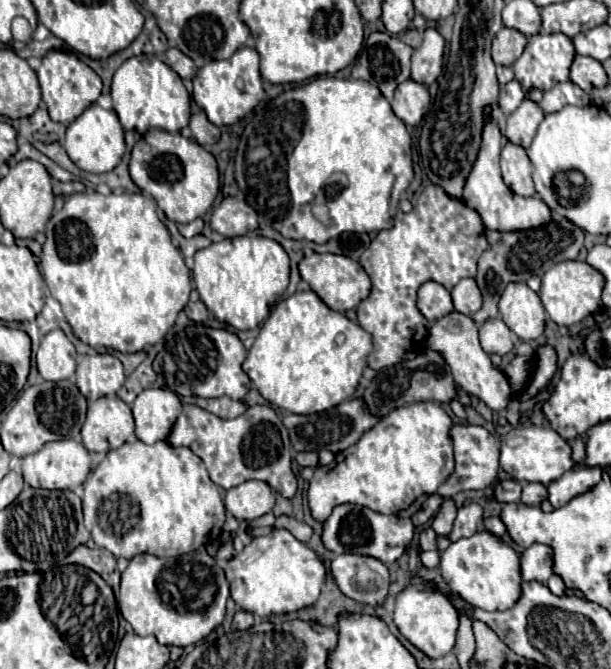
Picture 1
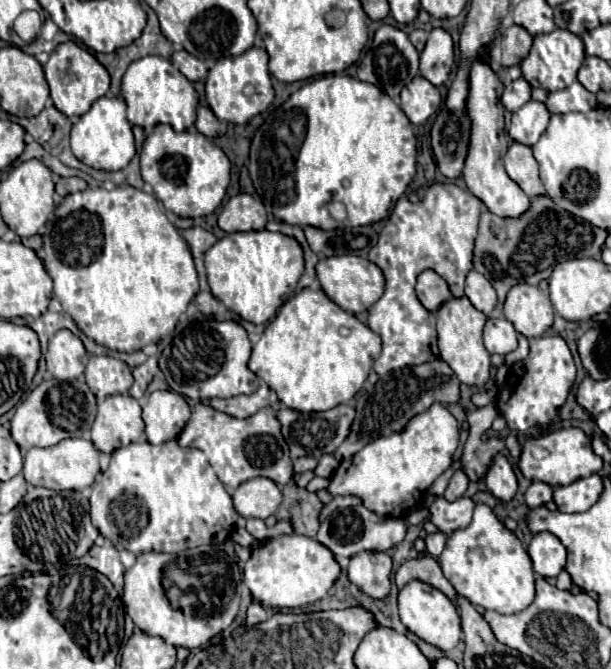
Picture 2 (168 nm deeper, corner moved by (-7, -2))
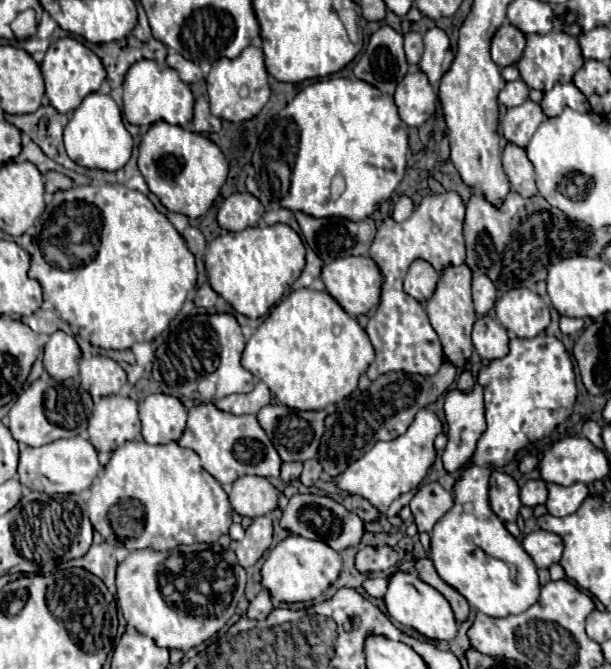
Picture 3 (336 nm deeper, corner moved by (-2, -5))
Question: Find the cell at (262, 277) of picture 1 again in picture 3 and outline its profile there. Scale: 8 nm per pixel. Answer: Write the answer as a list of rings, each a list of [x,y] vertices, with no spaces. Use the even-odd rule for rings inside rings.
[[[274,224],[274,226],[254,226],[254,228],[246,228],[242,232],[222,232],[218,238],[214,238],[208,246],[204,264],[206,264],[206,274],[210,280],[210,286],[216,294],[220,294],[228,304],[232,304],[232,308],[248,318],[260,318],[266,316],[270,312],[270,308],[284,296],[290,292],[290,286],[294,284],[294,280],[300,276],[302,268],[304,268],[304,244],[300,240],[300,236],[286,224]]]

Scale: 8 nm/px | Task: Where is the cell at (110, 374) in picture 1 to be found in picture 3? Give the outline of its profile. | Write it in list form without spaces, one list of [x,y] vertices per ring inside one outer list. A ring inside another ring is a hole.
[[[92,356],[88,360],[82,360],[80,378],[84,390],[88,390],[92,398],[118,394],[126,384],[126,372],[106,356]]]

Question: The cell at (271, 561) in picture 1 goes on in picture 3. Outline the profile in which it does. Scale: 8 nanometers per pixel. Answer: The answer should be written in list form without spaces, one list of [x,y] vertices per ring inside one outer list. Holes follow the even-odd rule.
[[[290,534],[270,550],[268,558],[262,564],[260,576],[262,576],[262,586],[270,592],[272,600],[292,604],[292,602],[310,602],[320,598],[322,592],[336,582],[340,568],[342,568],[340,554],[334,552],[328,544]]]

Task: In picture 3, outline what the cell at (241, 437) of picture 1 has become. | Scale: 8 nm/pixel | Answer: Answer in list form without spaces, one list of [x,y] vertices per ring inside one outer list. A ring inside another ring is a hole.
[[[212,402],[198,404],[188,410],[188,424],[184,436],[178,440],[182,448],[194,450],[208,474],[212,474],[220,484],[232,484],[236,478],[246,474],[256,474],[264,478],[278,478],[282,460],[272,446],[266,430],[260,426],[256,416],[234,416],[216,410]]]

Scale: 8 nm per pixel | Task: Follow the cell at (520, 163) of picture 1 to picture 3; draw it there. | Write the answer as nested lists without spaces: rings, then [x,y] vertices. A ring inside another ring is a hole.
[[[508,142],[502,152],[502,166],[514,192],[518,192],[522,198],[530,198],[538,194],[534,184],[534,166],[528,160],[524,148]]]

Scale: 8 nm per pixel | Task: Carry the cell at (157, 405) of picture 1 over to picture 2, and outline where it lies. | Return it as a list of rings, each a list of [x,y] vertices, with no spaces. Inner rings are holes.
[[[153,391],[143,405],[143,421],[147,441],[161,445],[177,439],[189,421],[191,409],[187,401],[173,391]]]

